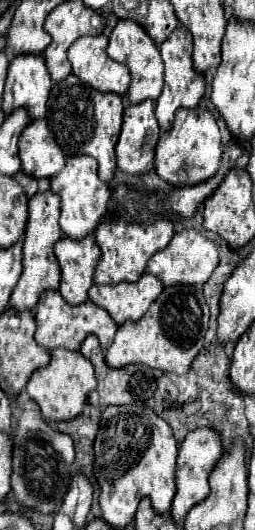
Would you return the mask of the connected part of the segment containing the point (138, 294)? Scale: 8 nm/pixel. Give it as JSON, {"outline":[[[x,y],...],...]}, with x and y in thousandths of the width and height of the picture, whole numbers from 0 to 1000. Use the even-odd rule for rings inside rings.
{"outline":[[[561,515],[529,534],[459,538],[365,538],[349,545],[349,564],[404,579],[459,613],[482,606],[537,606],[584,583],[584,575],[639,549],[639,534],[592,515]]]}

